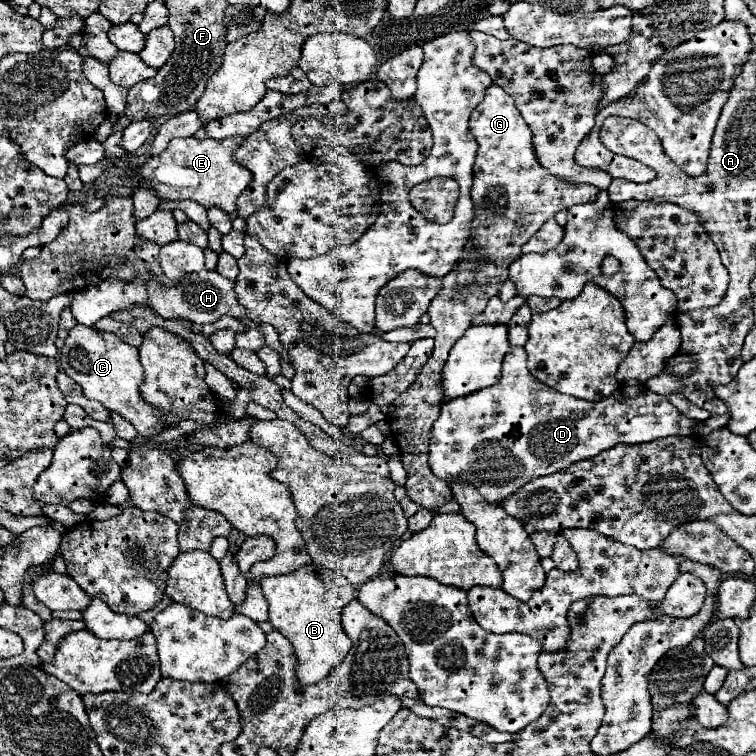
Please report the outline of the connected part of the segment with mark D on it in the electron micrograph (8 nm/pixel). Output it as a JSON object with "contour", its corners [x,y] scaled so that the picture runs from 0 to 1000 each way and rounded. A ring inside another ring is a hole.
{"contour":[[[675,458],[664,479],[664,497],[653,511],[630,516],[624,521],[585,534],[585,548],[574,558],[569,574],[566,611],[574,630],[579,630],[582,635],[593,640],[598,640],[601,635],[624,640],[648,667],[664,667],[672,656],[677,656],[701,635],[733,627],[738,622],[749,622],[754,614],[783,606],[815,590],[817,585],[849,587],[889,574],[910,577],[918,561],[921,558],[902,550],[897,540],[884,532],[884,526],[865,521],[854,511],[820,511],[820,516],[815,516],[810,524],[791,532],[762,529],[759,524],[741,521],[733,513],[725,513],[722,508],[714,508],[714,503],[709,503],[698,492],[693,460]]]}

